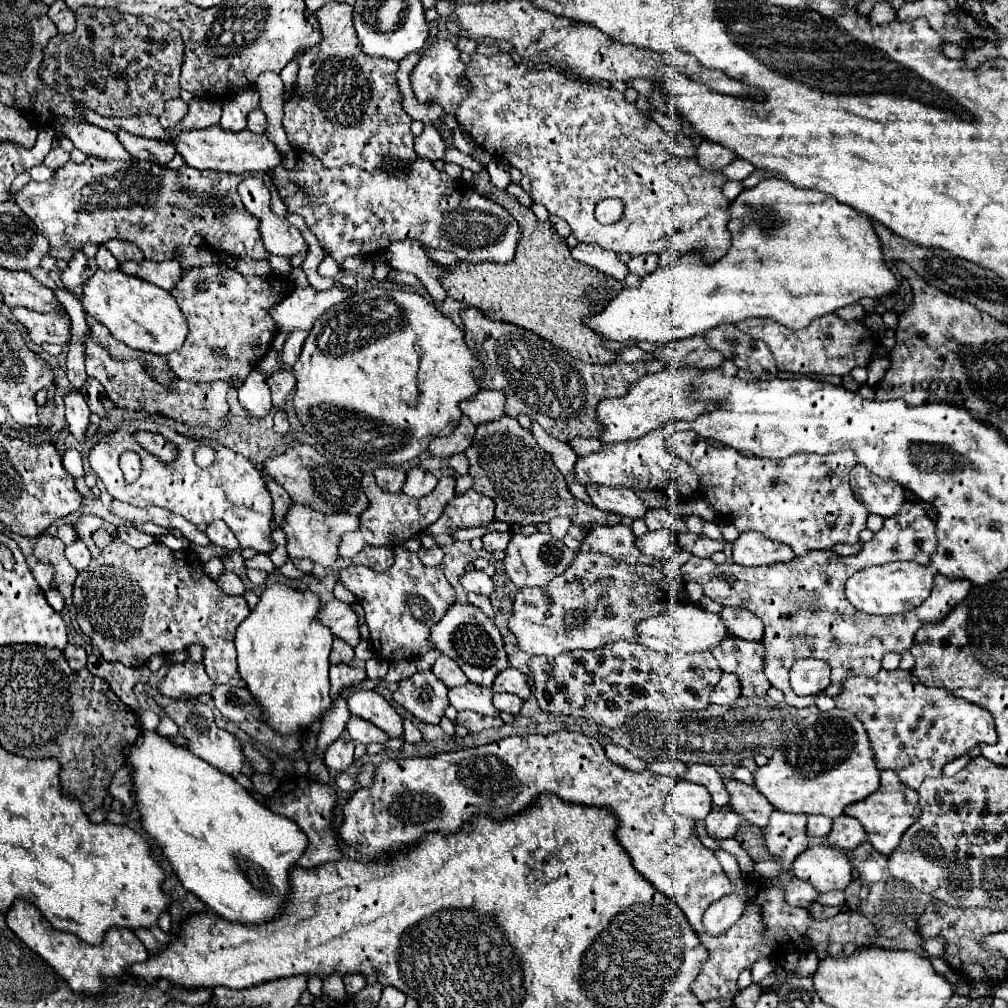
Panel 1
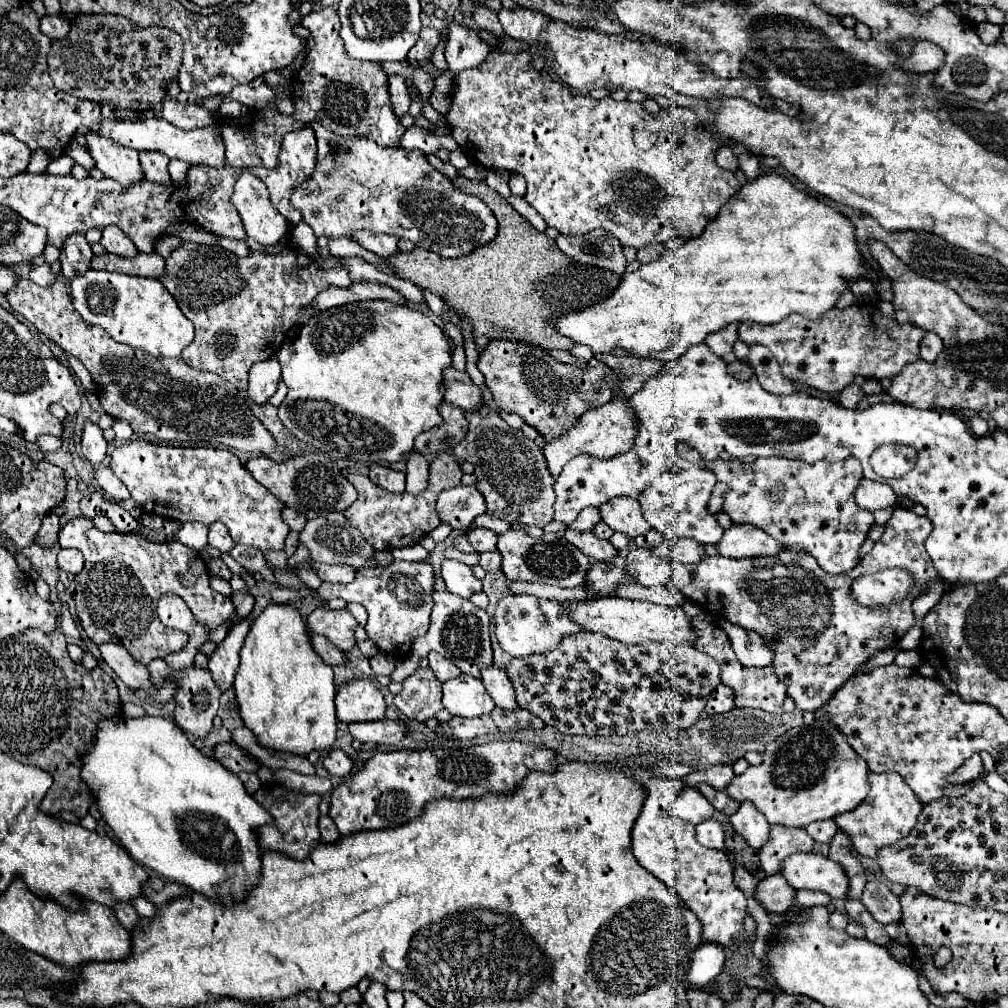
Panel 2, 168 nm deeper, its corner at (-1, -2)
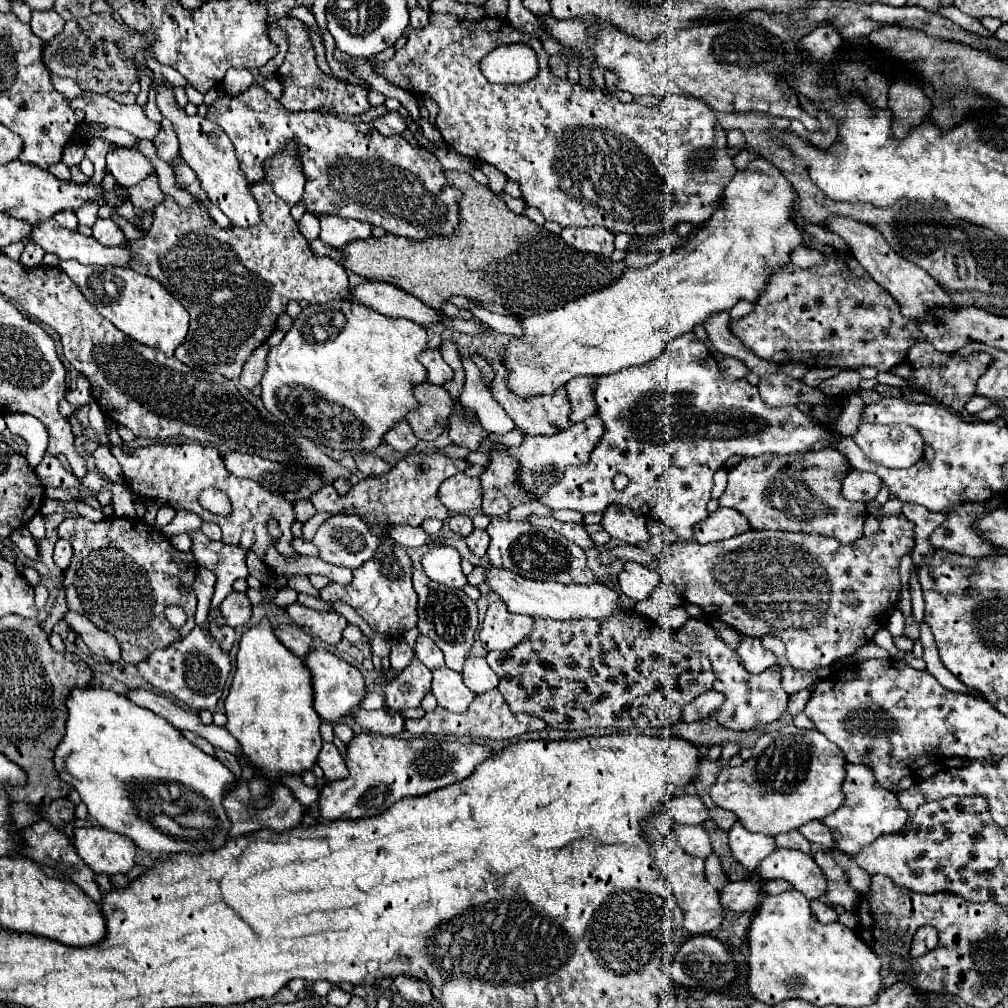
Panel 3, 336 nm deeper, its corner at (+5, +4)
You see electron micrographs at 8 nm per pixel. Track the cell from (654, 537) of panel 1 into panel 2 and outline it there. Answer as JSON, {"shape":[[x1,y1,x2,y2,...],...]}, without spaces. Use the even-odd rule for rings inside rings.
{"shape":[[635,547,627,555,627,571,635,577,635,581,643,587,663,585,671,577,669,559,657,557,651,549]]}

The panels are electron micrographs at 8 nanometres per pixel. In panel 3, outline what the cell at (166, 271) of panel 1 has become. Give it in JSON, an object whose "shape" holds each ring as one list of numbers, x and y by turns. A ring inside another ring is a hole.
{"shape":[[53,219,39,221,29,235,47,253,55,253,61,261,75,259,83,265,121,265,129,263,127,247,105,247,93,237,85,237,79,231,59,227]]}

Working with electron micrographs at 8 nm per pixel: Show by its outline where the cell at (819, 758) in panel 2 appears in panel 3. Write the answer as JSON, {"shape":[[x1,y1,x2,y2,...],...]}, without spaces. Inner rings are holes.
{"shape":[[789,725,779,727,777,731,771,733,763,733,757,745,753,747,751,759,743,761,743,765,739,767,725,765,717,777,717,783,713,785,711,799,717,807,735,813,747,831,775,837,777,833,799,829,801,825,813,819,823,819,833,811,837,811,839,805,843,805,841,793,843,777,845,777,845,761,837,745,827,741,827,737,823,737,823,733,819,731,795,729,795,725]]}

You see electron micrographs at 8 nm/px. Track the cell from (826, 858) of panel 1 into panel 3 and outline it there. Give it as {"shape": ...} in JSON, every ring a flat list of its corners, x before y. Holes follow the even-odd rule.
{"shape":[[775,849,759,863,759,875,767,881,787,881,807,899,823,899,823,893,827,889,827,881,823,881,823,873,819,873,813,857,795,849]]}

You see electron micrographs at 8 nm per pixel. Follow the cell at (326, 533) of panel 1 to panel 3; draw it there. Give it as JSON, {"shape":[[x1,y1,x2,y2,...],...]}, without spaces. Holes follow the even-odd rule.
{"shape":[[333,515,331,519,327,519,315,533,313,543,319,547,321,551,321,559,327,563,335,563,341,567,349,567,349,569,357,569,359,565,363,565,365,561,369,561,369,557,375,553,375,549,379,547,379,537,371,535,367,523,357,517,357,515]]}

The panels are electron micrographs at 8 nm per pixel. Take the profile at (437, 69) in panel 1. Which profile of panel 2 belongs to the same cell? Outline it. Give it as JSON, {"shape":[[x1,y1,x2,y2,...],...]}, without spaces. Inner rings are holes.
{"shape":[[423,27,421,29,421,39,413,45,413,49,409,51,409,65,419,69,425,63,429,63,433,59,433,53,437,49,437,45,441,43,441,35,435,29]]}

